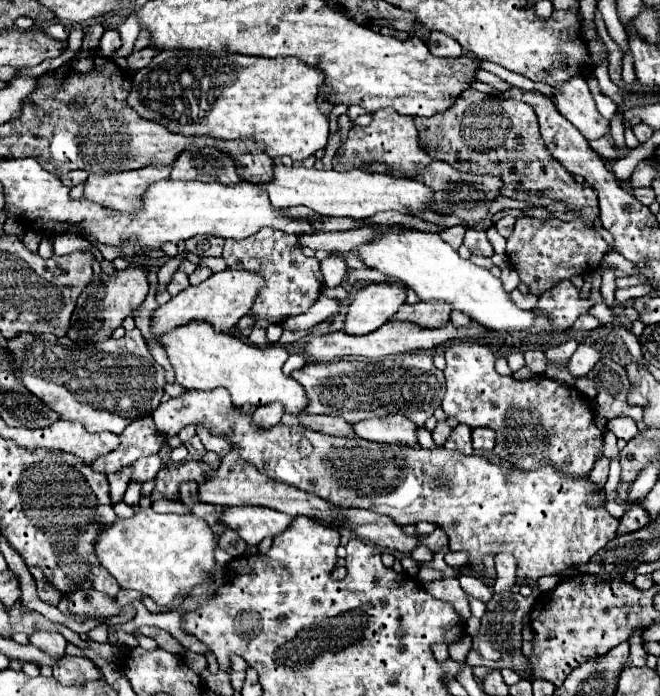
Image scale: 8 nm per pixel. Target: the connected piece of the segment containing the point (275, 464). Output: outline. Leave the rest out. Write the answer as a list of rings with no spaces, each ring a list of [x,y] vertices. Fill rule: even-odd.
[[[216,388],[216,390],[212,390],[212,392],[186,390],[182,396],[176,396],[176,398],[170,398],[168,402],[162,402],[162,404],[152,412],[152,418],[154,418],[154,422],[156,422],[156,428],[158,428],[160,432],[164,432],[166,436],[176,436],[182,428],[186,428],[186,426],[190,426],[190,424],[194,424],[194,426],[200,424],[200,426],[208,428],[208,432],[216,434],[216,436],[226,436],[226,438],[230,440],[230,444],[240,450],[240,458],[242,458],[244,462],[256,466],[258,472],[266,474],[268,478],[272,478],[272,480],[276,480],[276,482],[284,482],[284,484],[296,486],[296,488],[300,488],[300,490],[304,490],[304,492],[318,494],[320,498],[324,498],[324,500],[328,500],[328,502],[332,502],[332,504],[336,504],[336,506],[342,506],[342,508],[352,508],[352,506],[354,506],[354,508],[368,508],[368,510],[374,510],[374,512],[378,512],[378,514],[392,516],[392,520],[396,520],[396,524],[400,524],[400,526],[418,524],[418,522],[434,522],[434,524],[438,524],[438,526],[448,534],[450,551],[468,550],[468,552],[470,552],[468,566],[470,566],[476,574],[480,574],[480,576],[484,576],[484,578],[488,578],[486,572],[484,572],[484,566],[482,566],[482,556],[484,556],[484,554],[492,554],[492,556],[496,556],[496,554],[500,554],[500,552],[512,554],[512,556],[518,560],[518,578],[516,578],[516,580],[518,580],[520,584],[522,584],[524,580],[538,580],[538,578],[542,578],[542,576],[558,574],[558,572],[562,572],[562,570],[566,570],[566,568],[572,568],[572,566],[576,566],[576,564],[586,564],[592,554],[596,554],[598,550],[602,550],[602,548],[616,536],[616,528],[618,528],[618,520],[612,518],[606,508],[588,508],[588,504],[586,504],[588,494],[592,496],[592,494],[596,492],[596,486],[590,482],[590,478],[576,478],[576,480],[572,480],[572,478],[560,474],[560,470],[556,470],[556,468],[552,468],[552,466],[544,466],[544,468],[532,470],[532,472],[518,472],[518,470],[514,468],[512,474],[506,476],[504,470],[502,470],[502,466],[490,464],[486,458],[476,456],[476,454],[466,456],[466,454],[452,452],[452,450],[444,450],[444,448],[438,448],[438,450],[424,450],[424,448],[410,448],[410,446],[406,446],[406,444],[380,444],[380,442],[368,442],[368,440],[364,440],[364,438],[326,436],[326,434],[314,432],[314,430],[310,430],[310,428],[300,428],[300,426],[288,428],[288,426],[284,426],[284,424],[276,424],[276,426],[272,426],[272,428],[258,428],[258,426],[252,422],[252,414],[244,414],[240,408],[236,408],[236,406],[232,404],[232,398],[228,396],[228,390],[226,390],[226,388]],[[304,436],[306,436],[306,438],[310,440],[310,444],[314,446],[312,454],[308,454],[308,456],[302,456],[302,454],[298,452],[300,438],[304,438]]]

